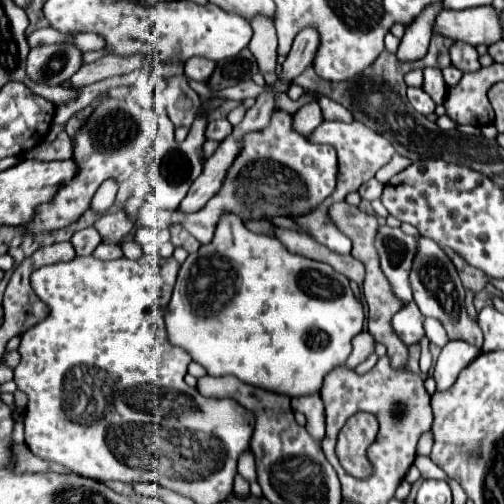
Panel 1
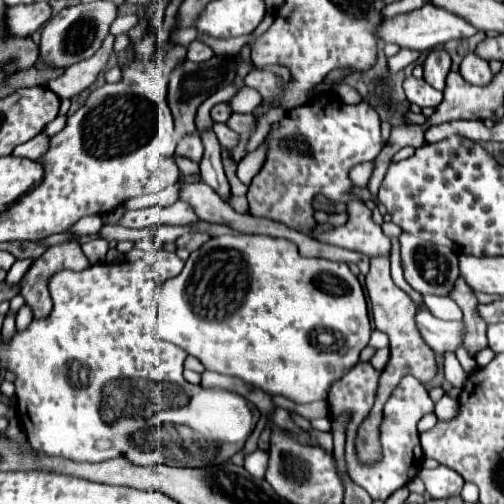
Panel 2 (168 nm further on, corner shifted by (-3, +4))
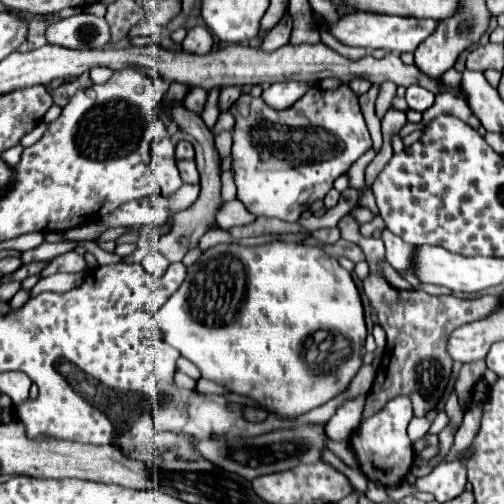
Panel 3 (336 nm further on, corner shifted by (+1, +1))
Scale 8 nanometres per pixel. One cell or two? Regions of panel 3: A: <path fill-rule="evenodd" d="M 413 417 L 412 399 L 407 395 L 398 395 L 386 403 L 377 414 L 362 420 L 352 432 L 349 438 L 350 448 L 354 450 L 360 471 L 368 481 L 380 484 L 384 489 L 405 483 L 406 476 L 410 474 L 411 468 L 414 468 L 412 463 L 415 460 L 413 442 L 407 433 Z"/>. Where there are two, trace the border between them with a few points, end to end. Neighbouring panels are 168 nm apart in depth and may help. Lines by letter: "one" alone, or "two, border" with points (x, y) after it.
A: one

